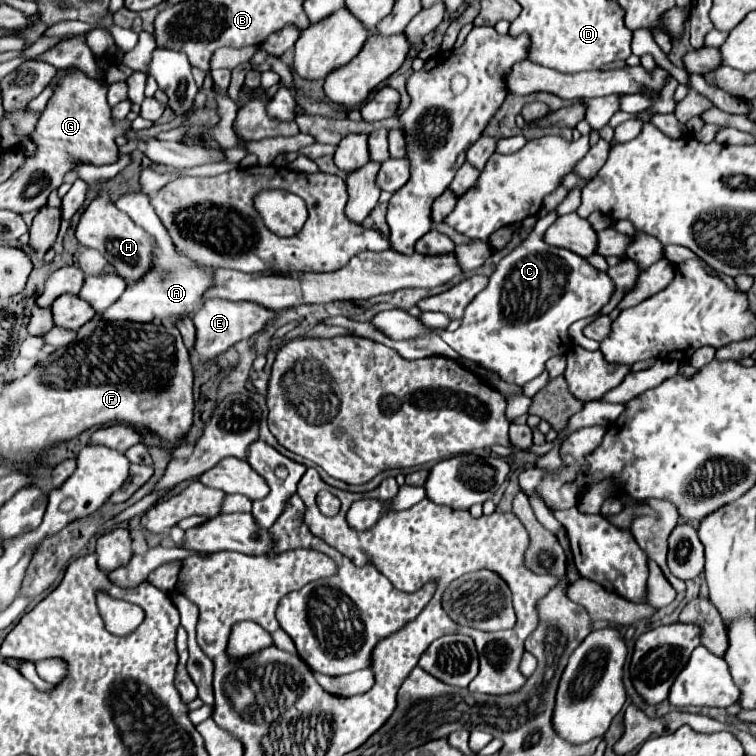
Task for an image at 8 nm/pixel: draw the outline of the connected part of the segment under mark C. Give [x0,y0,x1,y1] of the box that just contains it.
[442,211,614,387]

